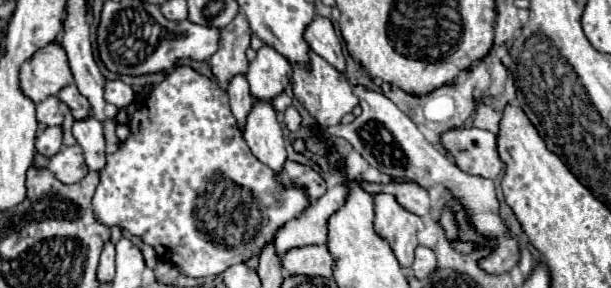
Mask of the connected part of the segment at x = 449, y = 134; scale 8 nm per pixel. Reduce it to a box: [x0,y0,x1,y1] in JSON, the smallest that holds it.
[441,128,503,180]

